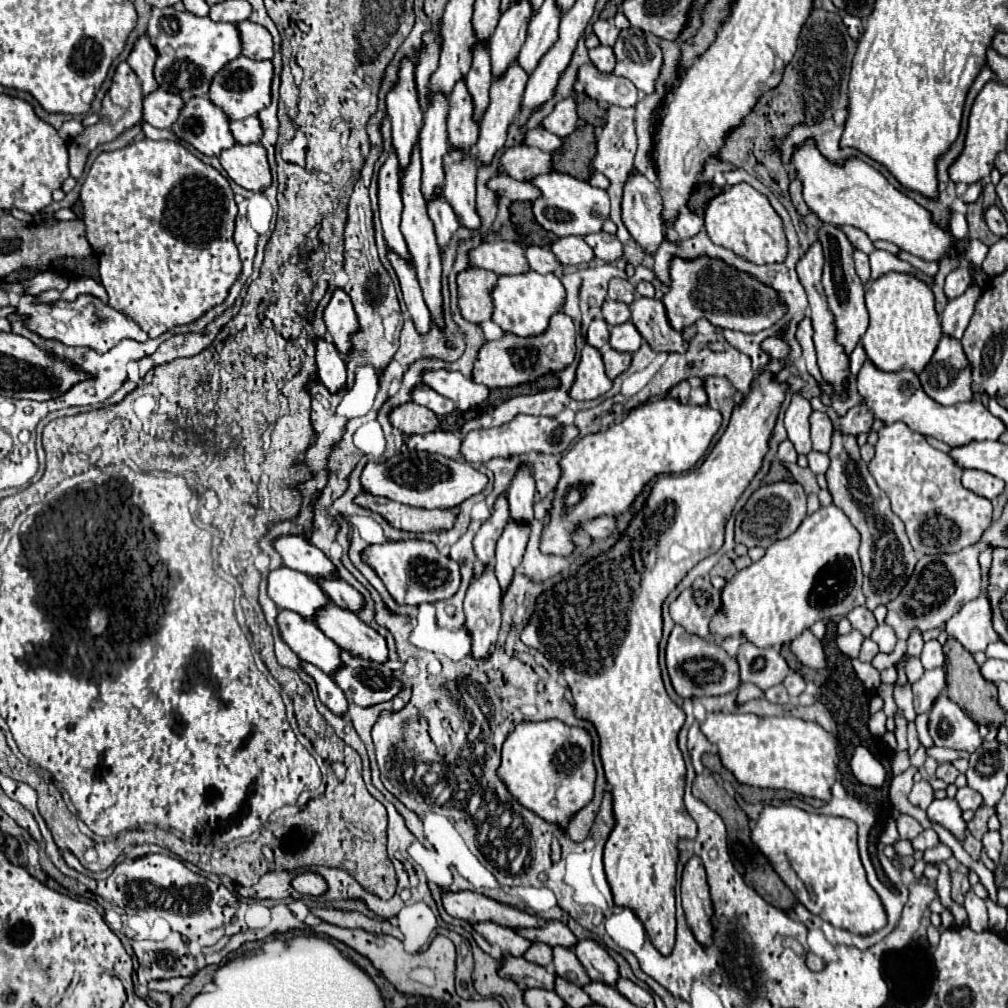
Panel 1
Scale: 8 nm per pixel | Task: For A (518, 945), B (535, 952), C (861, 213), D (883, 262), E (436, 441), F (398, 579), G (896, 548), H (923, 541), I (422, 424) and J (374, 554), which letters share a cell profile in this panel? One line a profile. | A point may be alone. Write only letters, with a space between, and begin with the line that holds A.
A
B
C
D
E
F J
G
H
I

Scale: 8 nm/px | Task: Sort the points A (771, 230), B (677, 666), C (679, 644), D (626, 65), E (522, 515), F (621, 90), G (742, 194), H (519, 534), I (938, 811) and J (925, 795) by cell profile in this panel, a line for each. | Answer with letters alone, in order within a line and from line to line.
A G
B C
D
E
F
H
I
J

